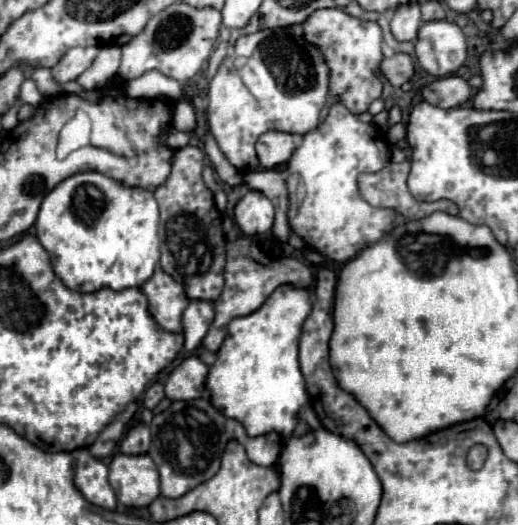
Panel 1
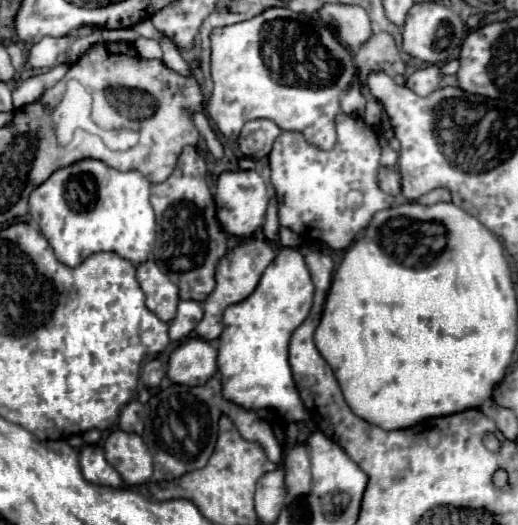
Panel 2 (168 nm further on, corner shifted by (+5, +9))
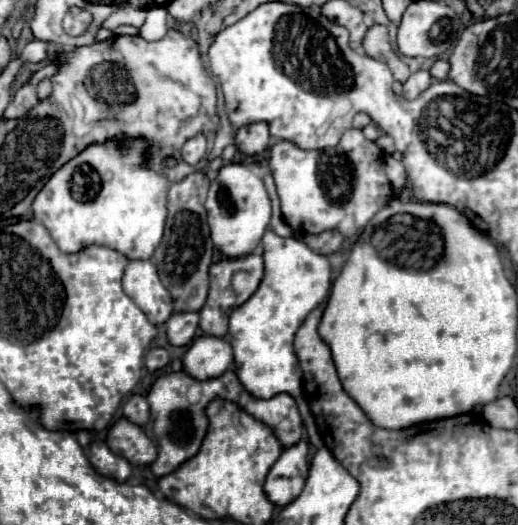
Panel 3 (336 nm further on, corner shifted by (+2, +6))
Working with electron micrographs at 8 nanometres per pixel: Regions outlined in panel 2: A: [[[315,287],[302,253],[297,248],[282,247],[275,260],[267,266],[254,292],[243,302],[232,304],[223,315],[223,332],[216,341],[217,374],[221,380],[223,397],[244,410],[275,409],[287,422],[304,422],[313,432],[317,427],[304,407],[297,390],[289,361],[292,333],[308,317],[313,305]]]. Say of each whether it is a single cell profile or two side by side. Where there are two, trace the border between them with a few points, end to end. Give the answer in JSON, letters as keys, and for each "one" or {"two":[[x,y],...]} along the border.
{"A":"one"}

